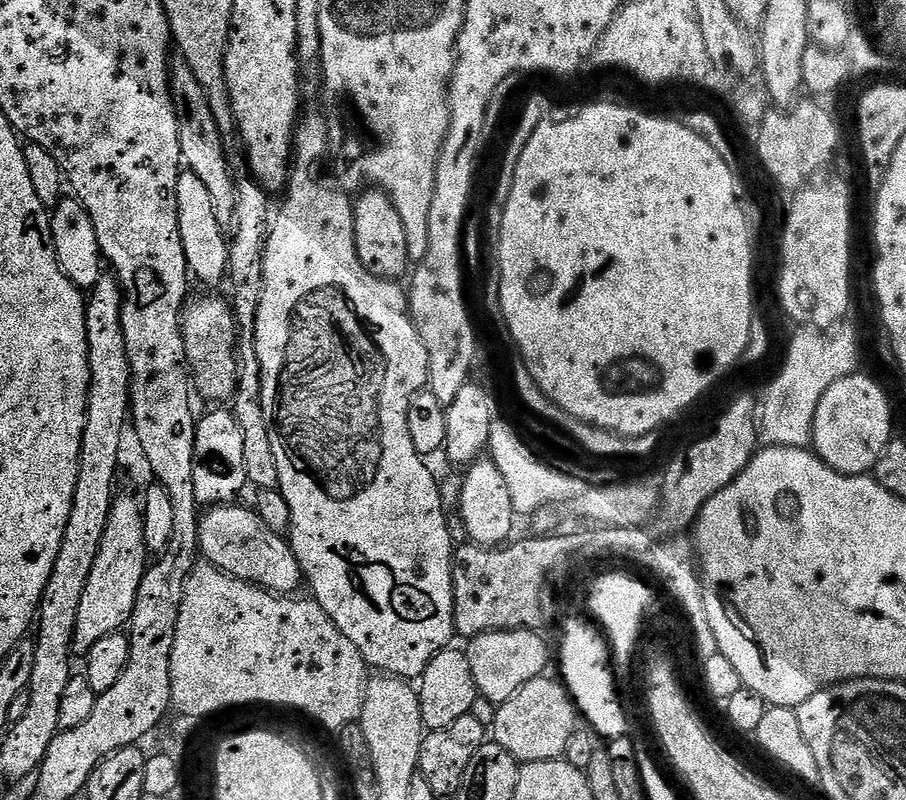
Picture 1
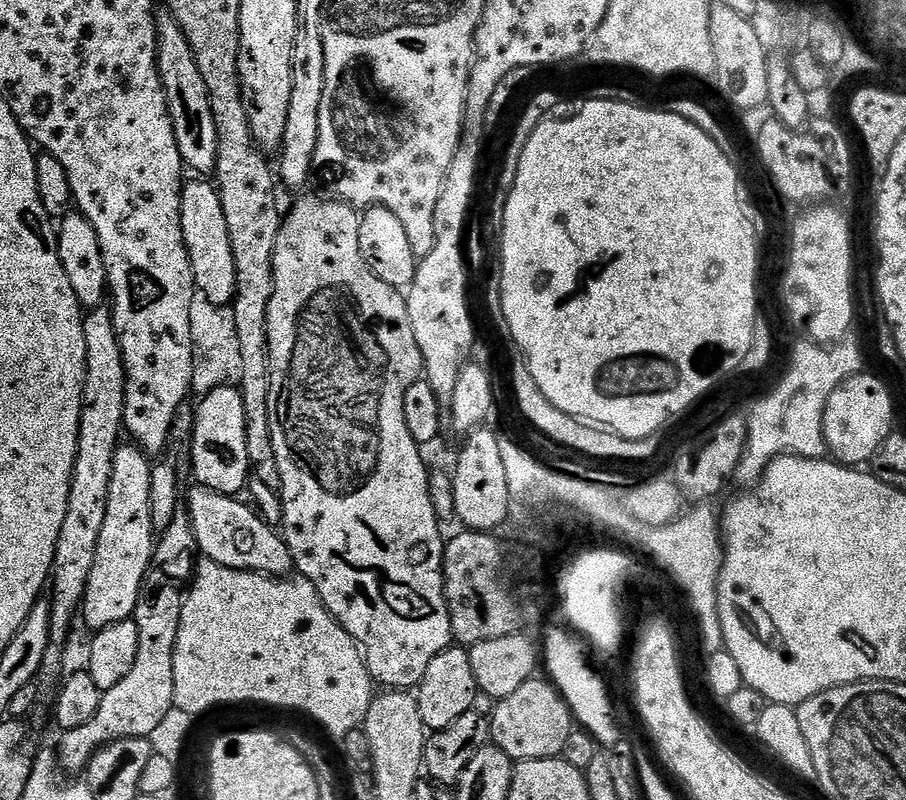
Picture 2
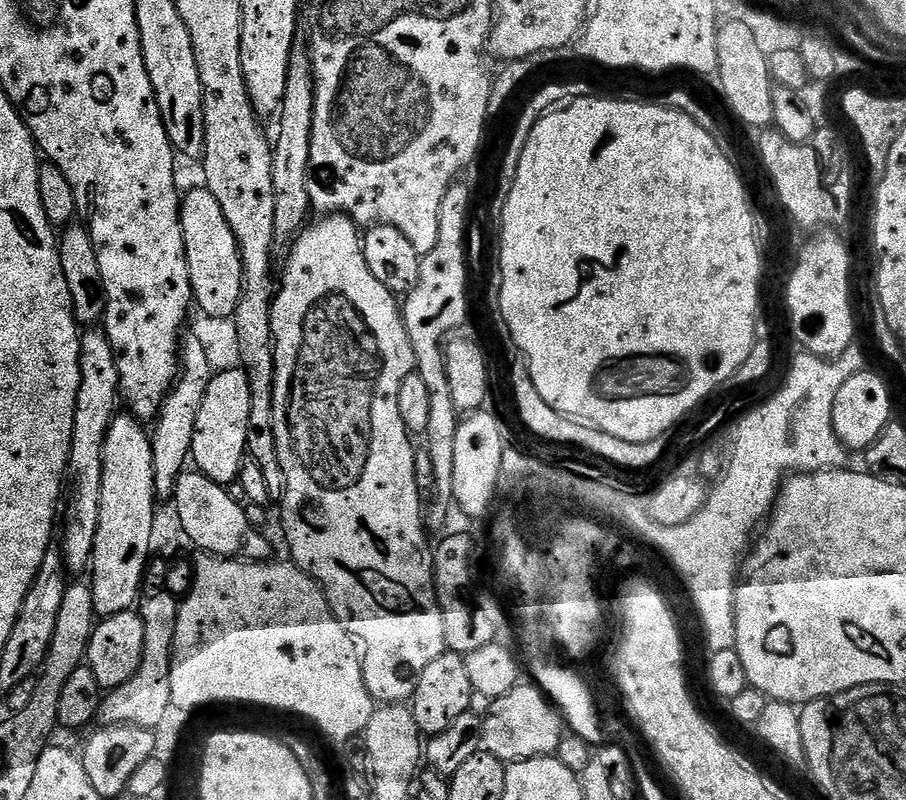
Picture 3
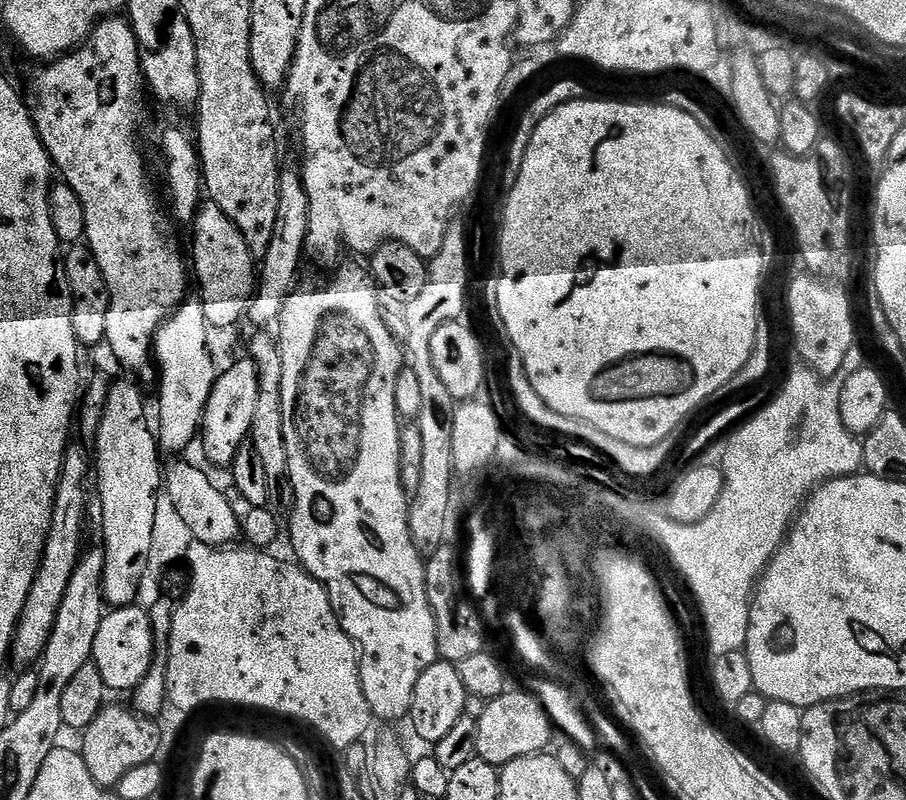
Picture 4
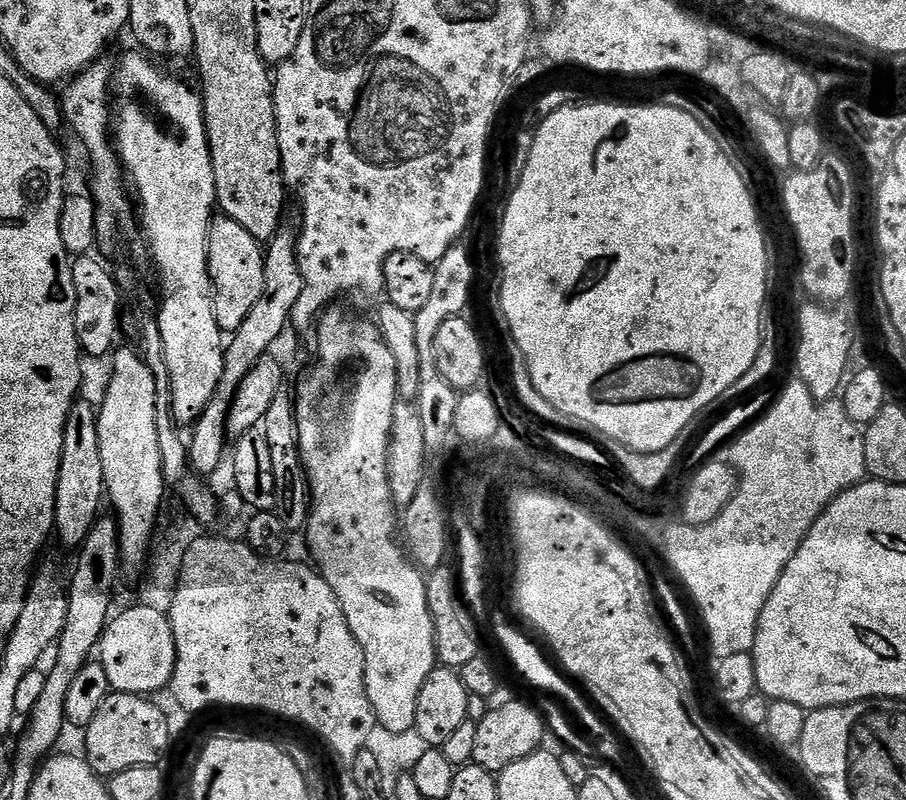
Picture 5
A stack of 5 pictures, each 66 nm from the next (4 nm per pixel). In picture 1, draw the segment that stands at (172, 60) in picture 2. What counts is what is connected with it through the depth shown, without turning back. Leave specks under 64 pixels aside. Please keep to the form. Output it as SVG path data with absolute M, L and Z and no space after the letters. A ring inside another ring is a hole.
M180 62L170 72L172 85L172 101L178 118L178 142L180 143L180 159L187 171L198 174L198 178L210 190L210 198L214 202L214 214L218 214L218 226L226 230L236 223L237 177L232 177L232 168L228 165L228 152L224 149L225 133L221 132L214 118L214 110L210 110L210 102L206 98L206 90L202 90L202 82L194 78L194 70Z

